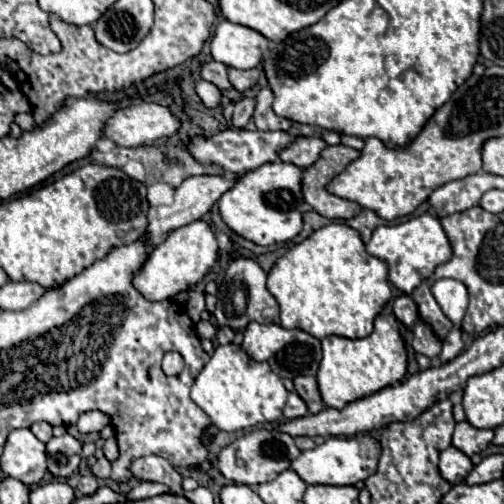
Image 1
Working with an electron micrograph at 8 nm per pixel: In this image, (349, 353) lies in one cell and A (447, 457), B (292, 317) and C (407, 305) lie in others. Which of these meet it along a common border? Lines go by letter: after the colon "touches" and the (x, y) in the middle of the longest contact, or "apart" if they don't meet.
A: apart
B: touches (356, 338)
C: touches (395, 316)

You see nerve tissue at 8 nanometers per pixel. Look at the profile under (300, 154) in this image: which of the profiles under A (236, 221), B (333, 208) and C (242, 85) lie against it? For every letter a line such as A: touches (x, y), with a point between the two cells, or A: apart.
A: touches (291, 163)
B: touches (318, 159)
C: apart

